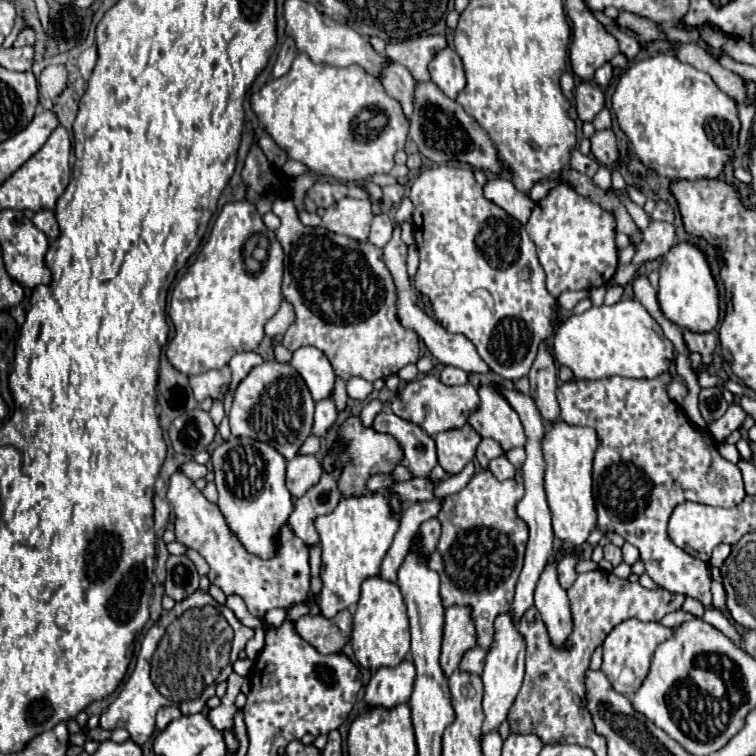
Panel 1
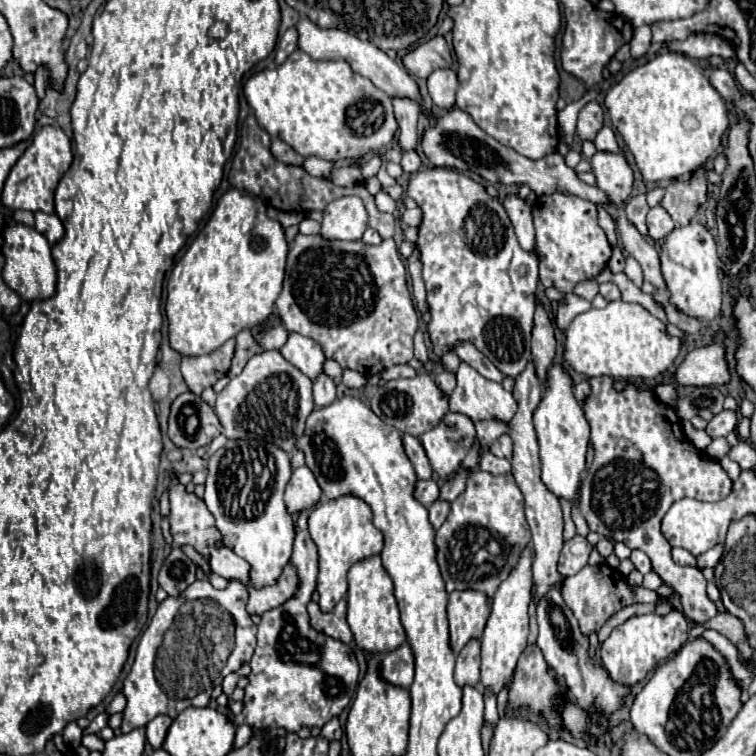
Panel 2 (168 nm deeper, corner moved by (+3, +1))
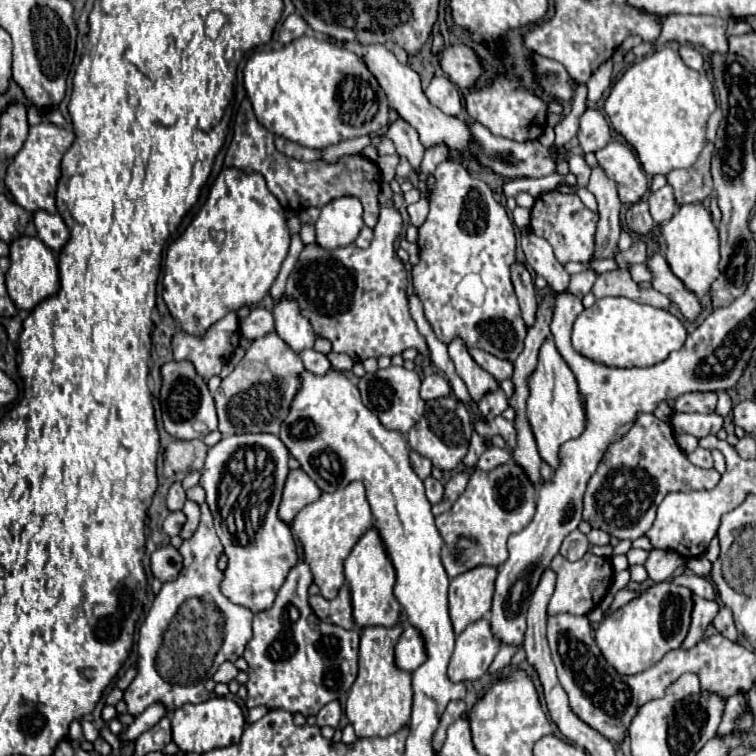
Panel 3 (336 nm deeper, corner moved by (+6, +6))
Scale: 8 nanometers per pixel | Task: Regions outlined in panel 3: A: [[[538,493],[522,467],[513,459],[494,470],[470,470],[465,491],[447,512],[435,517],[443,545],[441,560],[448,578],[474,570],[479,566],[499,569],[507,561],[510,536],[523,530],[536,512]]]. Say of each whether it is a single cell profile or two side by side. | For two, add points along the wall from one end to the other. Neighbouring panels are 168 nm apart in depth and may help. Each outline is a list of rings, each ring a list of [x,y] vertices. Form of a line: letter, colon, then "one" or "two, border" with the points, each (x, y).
A: one

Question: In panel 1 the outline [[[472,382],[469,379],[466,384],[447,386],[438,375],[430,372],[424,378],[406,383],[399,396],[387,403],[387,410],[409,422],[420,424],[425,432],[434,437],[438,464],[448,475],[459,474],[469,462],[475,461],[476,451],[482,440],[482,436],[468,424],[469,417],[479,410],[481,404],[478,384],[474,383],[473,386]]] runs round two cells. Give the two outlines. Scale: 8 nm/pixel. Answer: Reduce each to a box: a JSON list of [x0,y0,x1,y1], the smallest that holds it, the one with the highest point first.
[[387,372,481,437],[434,424,482,475]]

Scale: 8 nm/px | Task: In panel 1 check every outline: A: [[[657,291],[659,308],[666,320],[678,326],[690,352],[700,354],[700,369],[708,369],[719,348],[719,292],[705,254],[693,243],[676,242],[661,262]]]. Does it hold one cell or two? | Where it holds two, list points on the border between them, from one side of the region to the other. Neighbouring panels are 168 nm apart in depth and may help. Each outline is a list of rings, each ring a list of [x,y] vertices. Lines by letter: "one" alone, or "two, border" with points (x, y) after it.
A: two, border (682, 331), (690, 330), (695, 333), (716, 332)

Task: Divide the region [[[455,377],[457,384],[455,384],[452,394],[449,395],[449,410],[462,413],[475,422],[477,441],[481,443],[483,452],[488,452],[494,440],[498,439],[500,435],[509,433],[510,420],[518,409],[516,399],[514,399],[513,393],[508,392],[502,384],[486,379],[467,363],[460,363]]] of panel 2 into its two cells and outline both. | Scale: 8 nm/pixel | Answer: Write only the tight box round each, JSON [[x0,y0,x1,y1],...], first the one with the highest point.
[[449,362,518,423],[475,419,510,452]]

